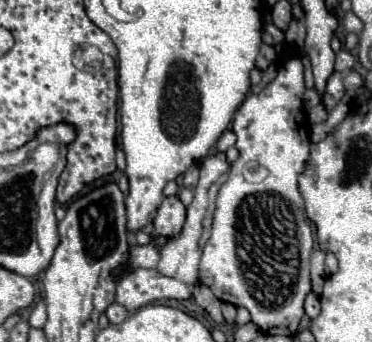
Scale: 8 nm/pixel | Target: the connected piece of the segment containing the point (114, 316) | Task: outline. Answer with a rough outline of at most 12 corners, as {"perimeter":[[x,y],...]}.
{"perimeter":[[114,302],[106,310],[112,324],[122,324],[128,318],[128,310]]}

